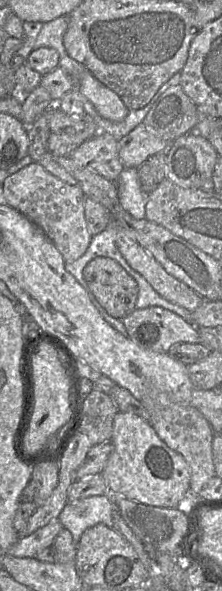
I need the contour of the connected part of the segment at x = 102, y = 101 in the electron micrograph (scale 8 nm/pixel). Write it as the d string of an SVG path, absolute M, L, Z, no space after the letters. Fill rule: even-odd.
M85 70L78 84L78 90L94 105L98 114L110 121L121 122L129 109L120 97Z

